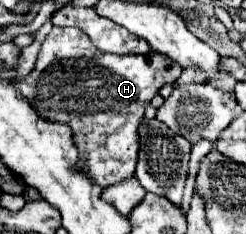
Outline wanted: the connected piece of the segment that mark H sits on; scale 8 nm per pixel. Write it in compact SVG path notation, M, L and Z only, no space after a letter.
M57 28L49 32L47 40L41 46L37 64L29 76L25 76L17 92L29 100L31 106L43 116L53 122L65 122L73 126L75 142L81 152L81 164L87 166L87 176L97 182L99 186L103 184L113 186L119 184L135 174L135 162L137 162L137 152L139 152L139 124L143 120L143 112L147 104L153 100L153 96L165 86L165 84L175 84L175 80L181 76L183 68L177 62L171 62L165 54L151 52L151 54L109 54L99 48L89 40L87 34L83 34L79 28Z

